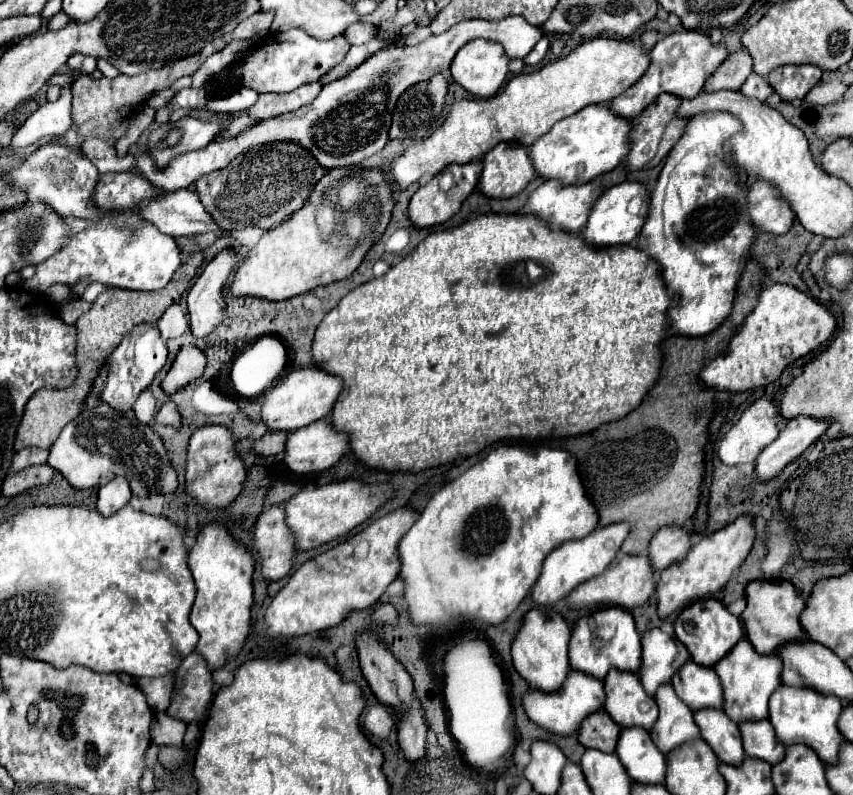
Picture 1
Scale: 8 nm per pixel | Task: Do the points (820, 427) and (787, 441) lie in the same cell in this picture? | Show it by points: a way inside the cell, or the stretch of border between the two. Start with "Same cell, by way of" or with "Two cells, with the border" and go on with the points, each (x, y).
Same cell, by way of (803, 433)

